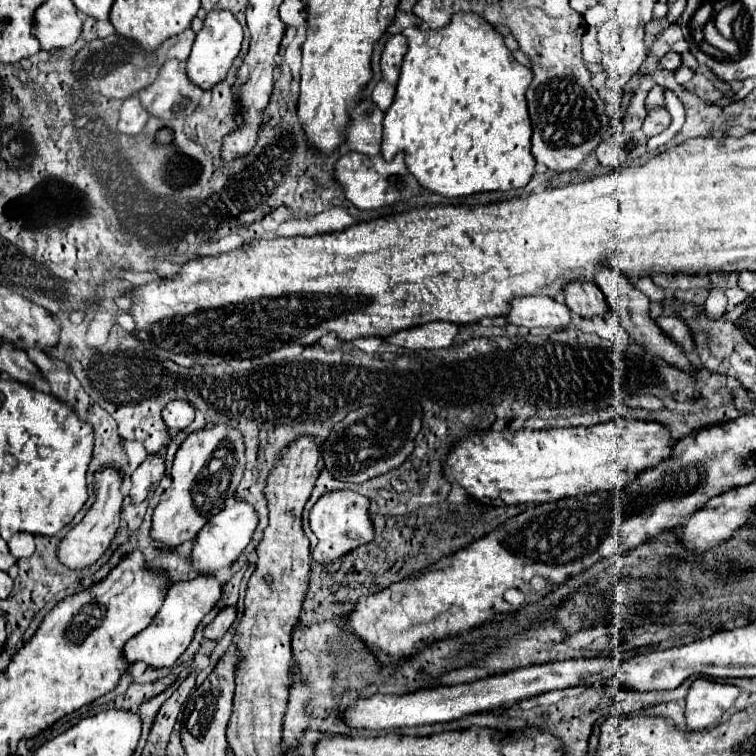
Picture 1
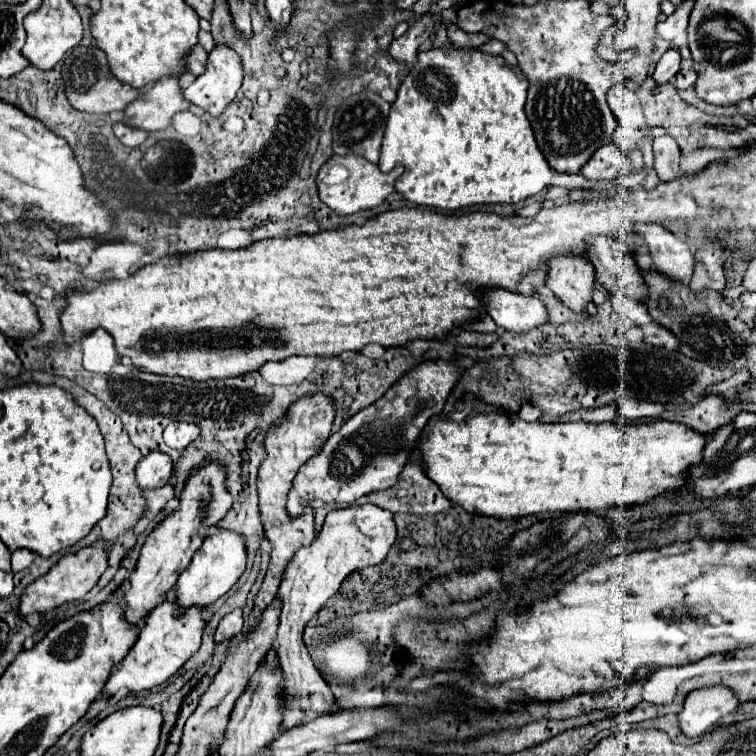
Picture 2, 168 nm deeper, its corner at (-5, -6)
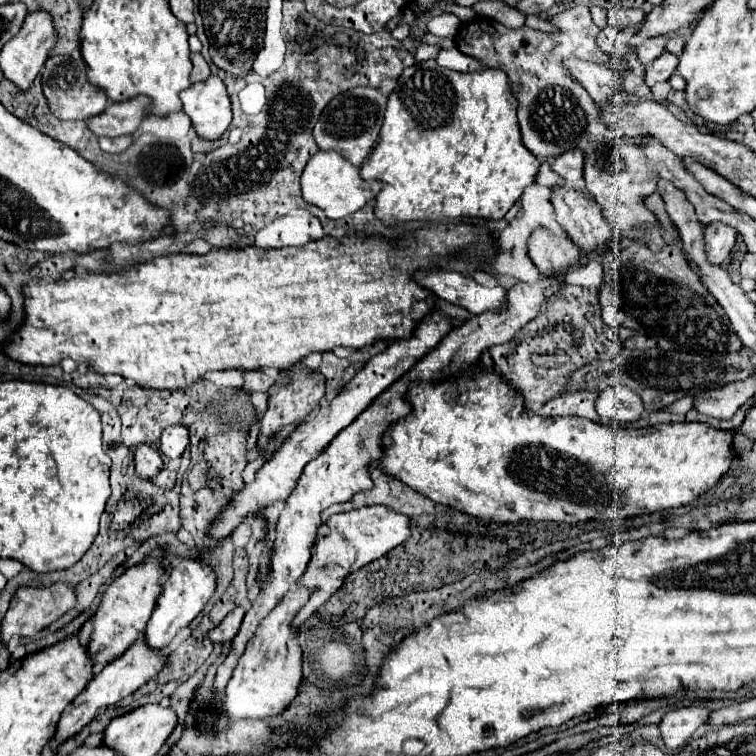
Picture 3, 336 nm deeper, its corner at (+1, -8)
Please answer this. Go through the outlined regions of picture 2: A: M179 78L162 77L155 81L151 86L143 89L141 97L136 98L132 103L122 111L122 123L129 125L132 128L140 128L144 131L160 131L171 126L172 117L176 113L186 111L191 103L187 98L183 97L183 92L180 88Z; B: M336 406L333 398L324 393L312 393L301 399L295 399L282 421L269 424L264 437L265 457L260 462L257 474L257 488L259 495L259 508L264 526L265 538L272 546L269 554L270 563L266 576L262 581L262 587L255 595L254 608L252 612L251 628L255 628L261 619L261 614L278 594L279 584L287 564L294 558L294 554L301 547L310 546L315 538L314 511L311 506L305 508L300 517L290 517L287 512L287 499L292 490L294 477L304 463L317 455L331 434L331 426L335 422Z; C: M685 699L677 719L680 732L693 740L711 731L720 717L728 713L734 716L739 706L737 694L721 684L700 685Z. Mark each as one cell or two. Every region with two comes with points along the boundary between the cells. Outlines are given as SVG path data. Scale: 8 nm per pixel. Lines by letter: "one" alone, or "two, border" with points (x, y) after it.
A: one
B: one
C: one

